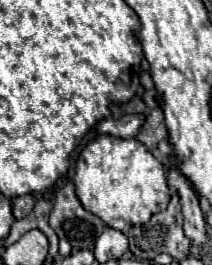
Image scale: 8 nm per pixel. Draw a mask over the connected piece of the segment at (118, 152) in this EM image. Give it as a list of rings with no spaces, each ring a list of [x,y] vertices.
[[[98,134],[92,142],[84,146],[84,150],[78,156],[74,184],[76,184],[76,196],[82,202],[82,206],[86,206],[86,210],[90,210],[92,214],[98,214],[98,218],[102,218],[106,226],[122,230],[124,234],[134,226],[146,224],[156,212],[166,210],[170,202],[170,190],[166,184],[164,166],[152,156],[152,152],[142,142],[134,138],[122,140],[108,134]]]

